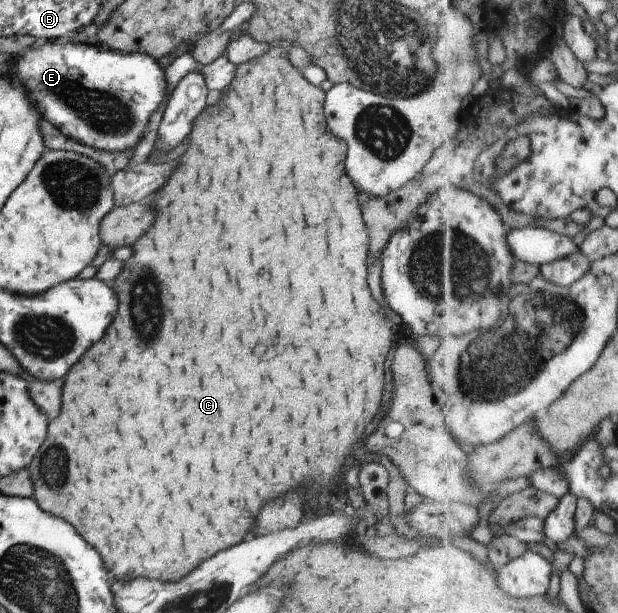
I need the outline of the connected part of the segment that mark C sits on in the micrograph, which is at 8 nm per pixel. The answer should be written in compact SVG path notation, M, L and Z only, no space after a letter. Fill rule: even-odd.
M271 44L259 58L236 65L235 78L225 96L215 106L205 107L197 116L193 130L187 136L185 154L179 158L171 178L159 190L159 198L153 202L153 208L157 210L153 226L135 242L135 246L131 246L133 258L124 260L123 272L113 281L119 300L115 320L107 328L103 340L87 350L79 364L75 364L65 376L61 414L49 424L47 438L28 466L37 504L44 511L71 522L75 530L79 530L79 536L101 554L109 574L124 583L137 576L157 578L163 582L179 580L209 556L241 542L265 502L299 486L307 492L317 492L329 486L331 480L337 480L339 468L345 464L351 448L359 442L365 426L377 414L381 404L385 386L383 362L391 350L393 332L367 286L365 260L369 238L361 220L355 188L343 172L347 143L343 144L344 140L327 132L323 116L325 92L309 84L289 62L287 54L287 46ZM163 324L167 328L173 326L171 334L175 334L173 340L167 340L167 346L163 346ZM157 350L167 356L171 356L171 352L173 356L179 354L181 364L177 364L177 368L155 368Z

